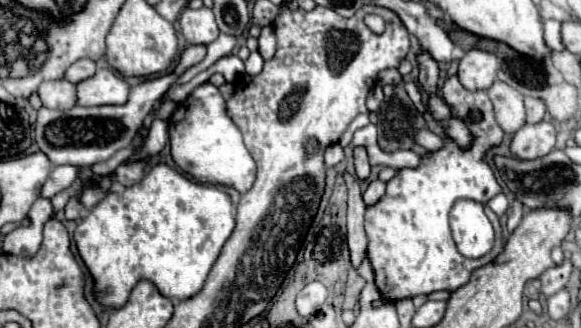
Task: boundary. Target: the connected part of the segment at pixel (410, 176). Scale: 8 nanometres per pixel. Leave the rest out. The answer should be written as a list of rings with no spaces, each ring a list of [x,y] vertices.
[[[450,76],[442,86],[442,98],[454,108],[454,112],[470,120],[470,130],[474,132],[474,144],[468,150],[458,148],[454,140],[444,138],[444,148],[422,156],[422,168],[398,170],[398,174],[386,184],[384,196],[370,208],[366,208],[366,234],[370,240],[368,260],[374,268],[376,286],[388,302],[402,298],[414,298],[418,294],[430,294],[436,290],[454,292],[470,280],[470,274],[488,262],[494,262],[502,252],[502,228],[498,216],[486,210],[488,220],[494,226],[496,242],[494,250],[486,256],[470,260],[464,258],[452,240],[448,214],[456,198],[476,198],[486,202],[496,196],[502,188],[496,182],[492,168],[484,162],[486,150],[502,142],[502,128],[494,120],[494,110],[488,94],[466,90],[458,76]]]

